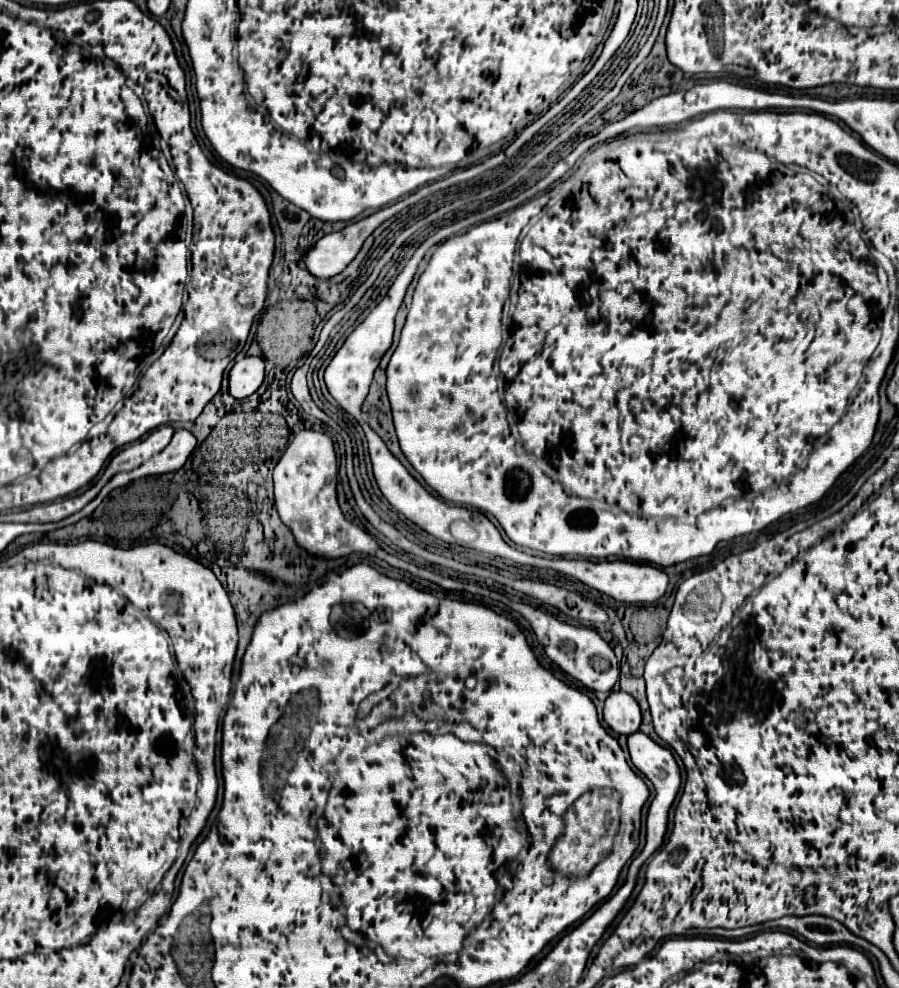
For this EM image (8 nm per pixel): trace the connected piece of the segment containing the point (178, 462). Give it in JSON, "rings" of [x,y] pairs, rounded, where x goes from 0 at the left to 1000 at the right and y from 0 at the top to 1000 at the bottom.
{"rings":[[[199,433],[199,435],[192,439],[190,449],[188,449],[179,460],[170,462],[166,468],[157,470],[155,474],[150,474],[150,476],[146,476],[146,478],[128,480],[128,482],[115,492],[115,496],[112,496],[110,502],[108,502],[110,506],[106,506],[103,512],[106,512],[106,510],[110,512],[110,510],[115,508],[115,504],[117,504],[123,496],[135,494],[135,492],[139,492],[139,490],[143,490],[143,488],[148,488],[148,486],[152,486],[152,484],[157,484],[157,482],[186,480],[186,478],[190,478],[190,476],[199,476],[199,474],[208,468],[208,464],[210,464],[210,460],[215,457],[217,449],[219,449],[219,443],[217,443],[210,435]]]}

